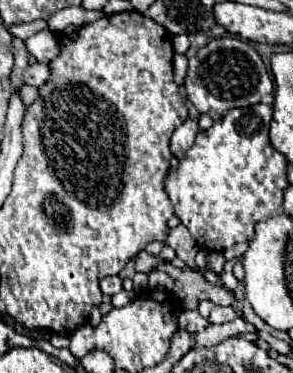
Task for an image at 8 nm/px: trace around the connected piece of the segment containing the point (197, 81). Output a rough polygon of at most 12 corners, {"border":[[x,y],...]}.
{"border":[[230,35],[188,63],[188,101],[212,121],[256,105],[274,83]]}

